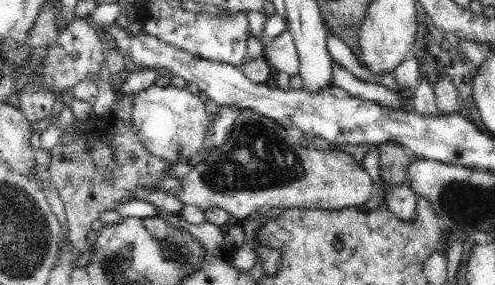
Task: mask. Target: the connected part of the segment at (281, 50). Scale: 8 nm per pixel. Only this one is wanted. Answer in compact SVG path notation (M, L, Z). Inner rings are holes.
M289 29L271 39L263 39L263 53L271 65L279 71L295 76L299 73L299 56Z

